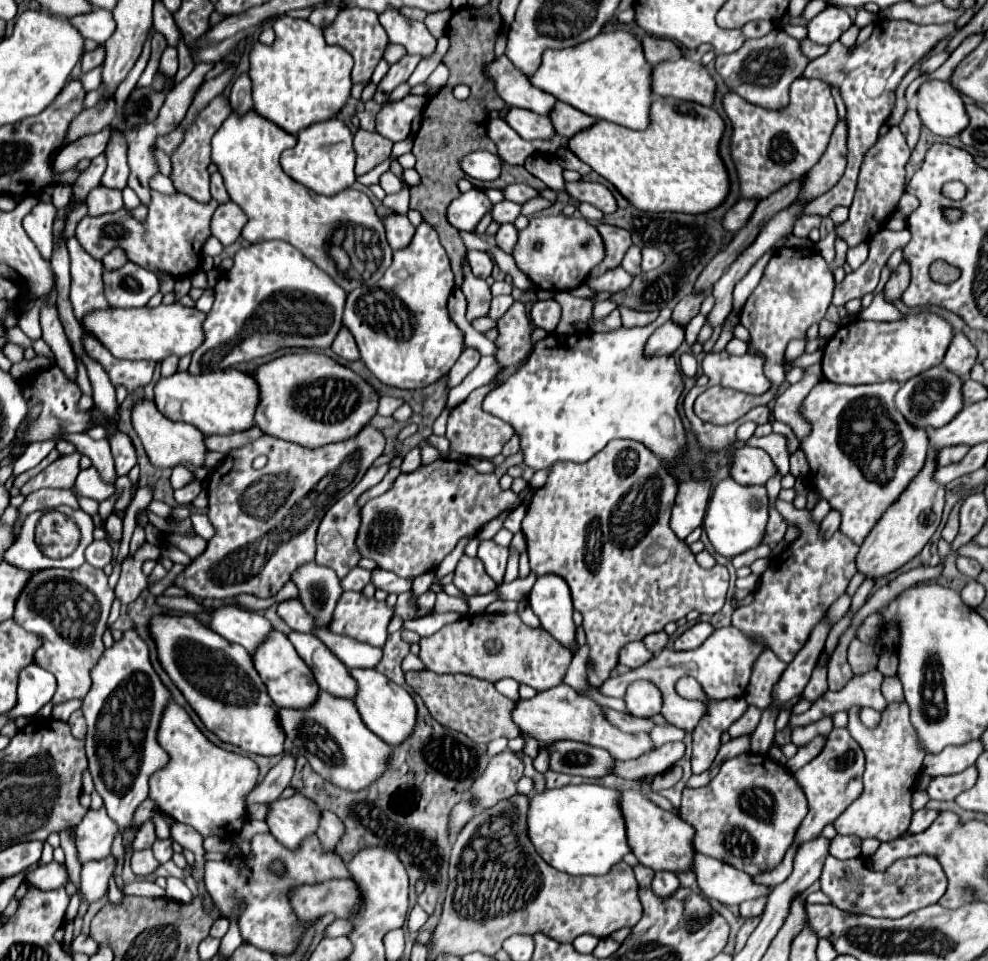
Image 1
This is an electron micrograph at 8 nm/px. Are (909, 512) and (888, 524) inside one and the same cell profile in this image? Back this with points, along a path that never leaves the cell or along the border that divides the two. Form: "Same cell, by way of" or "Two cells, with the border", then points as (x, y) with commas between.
Same cell, by way of (898, 515)

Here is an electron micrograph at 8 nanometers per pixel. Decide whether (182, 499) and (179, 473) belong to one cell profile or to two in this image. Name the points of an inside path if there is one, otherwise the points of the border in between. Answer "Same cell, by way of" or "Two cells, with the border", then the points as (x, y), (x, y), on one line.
Two cells, with the border (174, 490), (180, 489), (181, 487), (186, 487), (189, 483), (193, 483), (193, 481), (196, 481), (197, 479)

